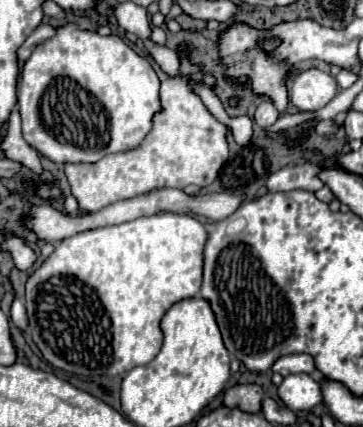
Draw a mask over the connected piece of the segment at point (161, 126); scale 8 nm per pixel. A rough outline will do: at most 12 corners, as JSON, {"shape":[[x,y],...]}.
{"shape":[[179,77],[141,145],[67,163],[81,213],[207,187],[227,129]]}

